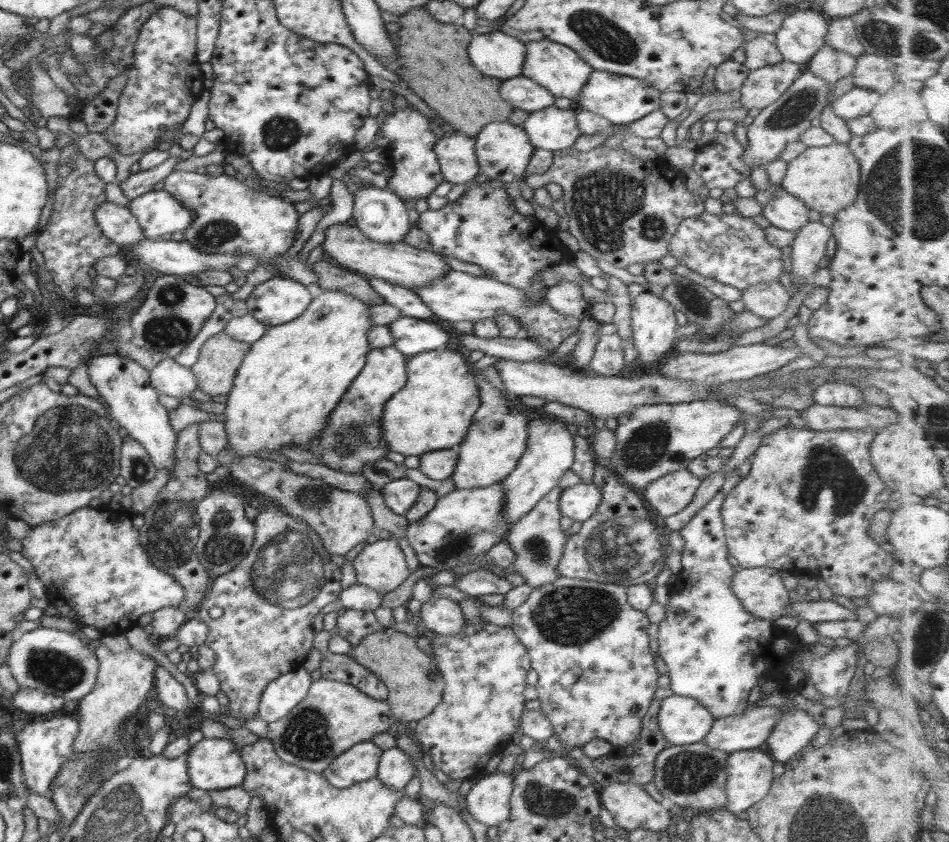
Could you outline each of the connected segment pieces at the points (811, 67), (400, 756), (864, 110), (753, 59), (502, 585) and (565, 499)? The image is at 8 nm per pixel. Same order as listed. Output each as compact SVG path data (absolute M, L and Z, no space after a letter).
M824 42L804 68L829 84L835 84L841 78L851 75L856 63L856 56L836 50Z
M397 746L383 750L377 768L377 779L389 788L403 790L415 776L412 759Z
M854 87L832 101L830 106L842 120L848 121L858 116L869 115L880 98L879 92Z
M760 33L758 37L745 41L743 49L747 59L744 64L753 71L782 62L783 56L776 46L776 39L774 33Z
M485 569L460 573L453 586L476 599L484 594L506 594L513 587L505 577L498 577Z
M579 482L561 491L559 509L561 516L568 516L576 522L584 522L599 507L601 492L594 483Z

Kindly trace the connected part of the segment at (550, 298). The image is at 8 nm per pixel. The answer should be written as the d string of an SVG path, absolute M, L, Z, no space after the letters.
M561 280L544 292L545 301L560 314L584 319L589 316L591 305L582 297L582 289L577 282Z

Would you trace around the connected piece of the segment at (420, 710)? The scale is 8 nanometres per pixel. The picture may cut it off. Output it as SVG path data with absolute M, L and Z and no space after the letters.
M383 628L367 634L348 653L358 664L368 667L387 686L387 701L396 720L422 720L440 704L444 679L441 671L431 663L431 657L416 645L416 639L396 629Z

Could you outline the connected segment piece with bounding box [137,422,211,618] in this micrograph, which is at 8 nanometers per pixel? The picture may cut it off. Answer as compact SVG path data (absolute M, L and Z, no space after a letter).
M195 422L177 434L174 451L176 466L169 474L168 482L160 489L154 503L138 520L139 539L148 558L158 570L169 574L177 580L185 590L185 599L179 610L185 612L187 618L195 615L205 596L208 584L208 572L203 563L198 560L195 545L200 529L196 522L196 505L209 493L208 476L198 469L199 426Z

